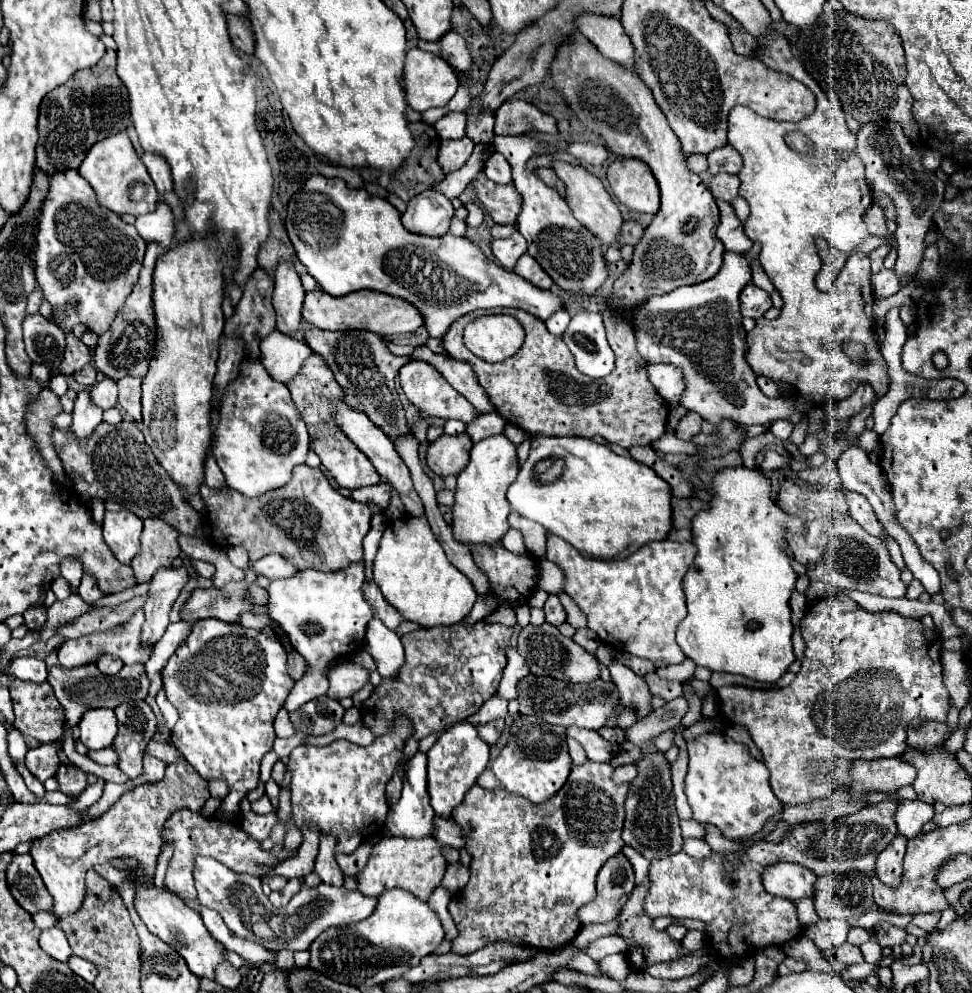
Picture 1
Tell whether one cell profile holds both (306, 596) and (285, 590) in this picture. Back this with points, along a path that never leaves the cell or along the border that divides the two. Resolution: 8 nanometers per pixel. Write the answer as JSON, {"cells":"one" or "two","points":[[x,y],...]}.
{"cells":"one","points":[[295,591]]}

